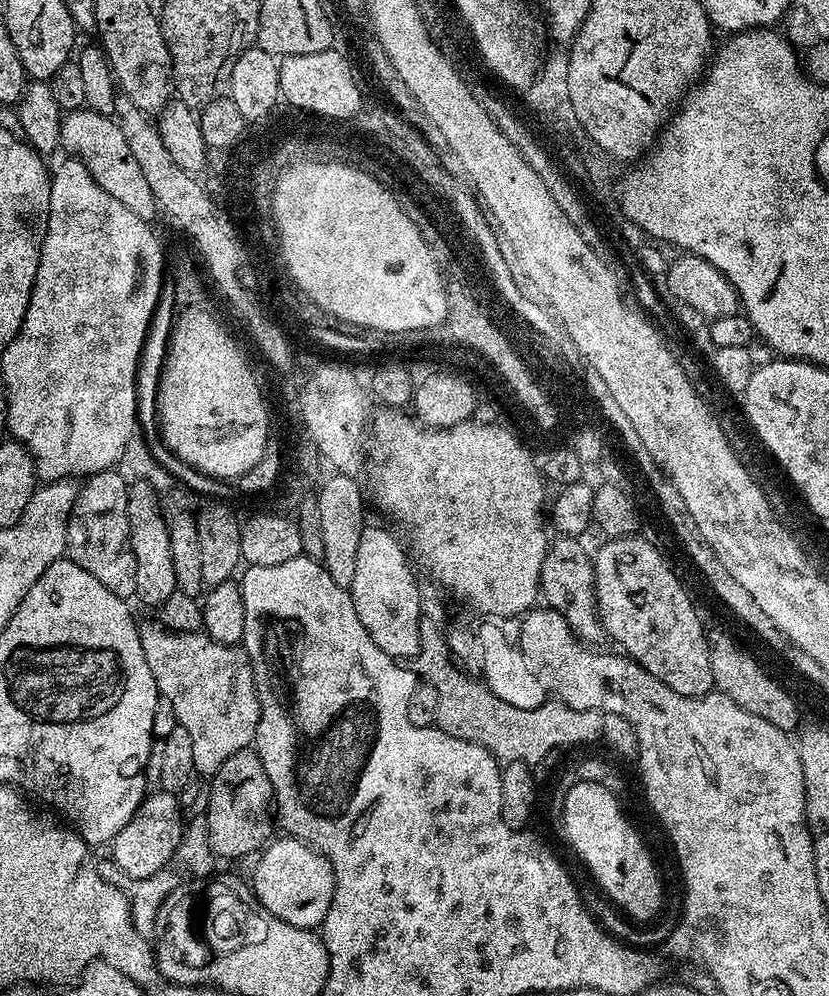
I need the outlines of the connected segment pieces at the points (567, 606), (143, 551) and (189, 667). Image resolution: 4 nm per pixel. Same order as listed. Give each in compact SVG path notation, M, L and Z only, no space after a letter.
M557 535L549 543L542 562L539 595L547 607L552 608L558 614L562 614L562 618L566 618L566 622L572 633L576 635L577 640L589 646L596 646L599 645L599 640L603 641L605 639L604 627L600 621L600 615L596 613L596 583L594 582L594 570L592 569L593 557L580 543L581 541L575 537L561 535Z
M149 481L138 482L128 489L128 517L130 534L128 545L132 547L134 562L138 566L136 596L152 610L159 609L161 604L177 592L176 575L174 574L174 557L170 554L170 534L165 509L160 509L160 500Z
M159 622L153 624L139 625L140 641L142 642L142 652L146 654L146 662L150 665L150 674L154 674L154 682L158 686L161 697L170 702L170 706L174 706L174 714L176 715L176 723L179 727L185 728L190 733L190 742L194 742L194 766L197 773L202 777L212 778L220 771L225 762L232 756L237 756L239 752L251 749L253 747L256 731L260 722L260 698L256 689L256 675L252 669L252 663L248 661L248 655L244 652L243 647L233 646L230 644L219 644L208 637L207 634L200 632L172 632L169 628L165 628Z

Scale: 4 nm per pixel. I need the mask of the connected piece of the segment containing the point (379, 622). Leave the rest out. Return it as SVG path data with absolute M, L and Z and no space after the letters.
M366 526L362 530L362 539L358 541L358 555L356 568L354 570L354 582L350 589L354 611L358 614L362 626L366 626L366 634L390 658L397 662L415 661L420 649L420 614L422 611L422 600L420 604L420 588L416 585L416 576L412 573L413 561L406 551L405 545L384 528L372 528Z

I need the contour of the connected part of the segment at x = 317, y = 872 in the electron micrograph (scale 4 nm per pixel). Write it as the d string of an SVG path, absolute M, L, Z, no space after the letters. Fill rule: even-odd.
M299 838L284 839L288 840L273 839L259 853L256 869L252 872L254 898L263 908L270 910L274 918L282 918L282 922L290 926L319 929L334 898L336 879L332 863L311 844L305 844Z

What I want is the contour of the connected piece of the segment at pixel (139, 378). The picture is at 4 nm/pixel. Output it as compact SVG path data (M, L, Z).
M165 282L160 285L160 300L152 315L152 325L148 328L148 336L144 340L144 351L140 353L139 366L136 368L137 421L149 450L152 451L154 458L168 476L170 474L174 479L181 480L186 487L193 488L194 491L208 496L204 498L215 498L220 502L228 502L231 501L233 485L218 480L215 476L208 476L204 472L199 472L197 468L190 466L182 458L178 458L174 452L168 449L164 435L158 427L156 398L160 388L160 376L164 371L164 357L168 350L175 319L175 286L172 282Z

